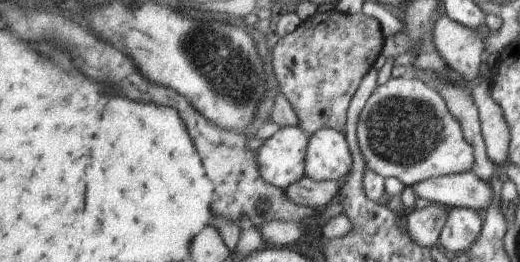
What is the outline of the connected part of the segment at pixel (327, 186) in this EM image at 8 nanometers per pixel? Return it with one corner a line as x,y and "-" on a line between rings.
303,176
284,189
285,195
297,205
324,210
340,193
337,181
315,181

